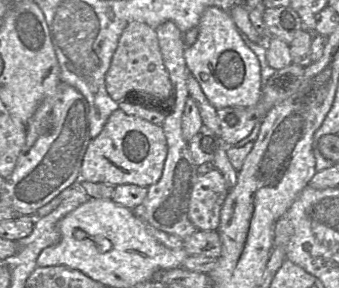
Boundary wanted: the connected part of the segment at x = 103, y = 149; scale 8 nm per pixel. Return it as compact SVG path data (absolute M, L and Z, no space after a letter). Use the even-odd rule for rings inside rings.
M118 108L109 116L100 134L88 144L79 179L114 187L133 184L148 188L160 179L166 156L167 142L162 126L129 116Z

